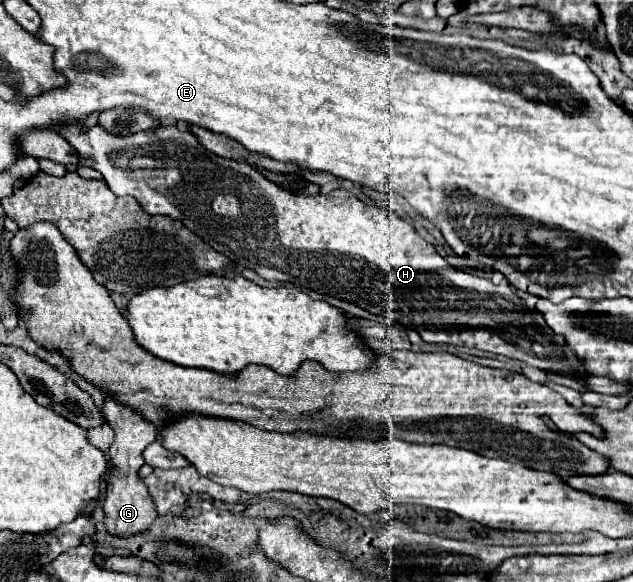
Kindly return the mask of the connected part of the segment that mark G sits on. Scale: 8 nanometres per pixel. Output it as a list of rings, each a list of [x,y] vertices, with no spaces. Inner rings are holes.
[[[106,394],[106,398],[104,398],[102,412],[104,412],[106,422],[114,430],[114,442],[108,450],[108,458],[114,466],[114,476],[108,478],[106,500],[104,500],[104,514],[106,514],[104,526],[106,526],[108,534],[118,536],[118,538],[128,538],[128,536],[146,532],[158,516],[156,506],[146,490],[146,484],[138,478],[138,470],[144,464],[142,452],[148,444],[152,444],[158,438],[158,430],[154,424],[146,422],[146,418],[142,418],[142,414],[138,414],[136,410],[130,410],[130,406],[122,406],[120,402],[114,402],[114,398],[110,398],[110,394]]]

